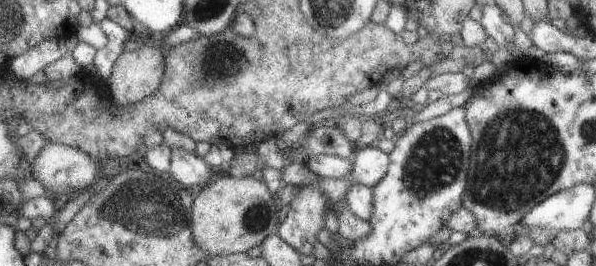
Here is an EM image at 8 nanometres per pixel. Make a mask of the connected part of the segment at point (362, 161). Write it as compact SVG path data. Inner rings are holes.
M373 144L367 148L356 149L352 155L352 172L349 185L361 184L374 188L384 177L389 165L389 157Z

